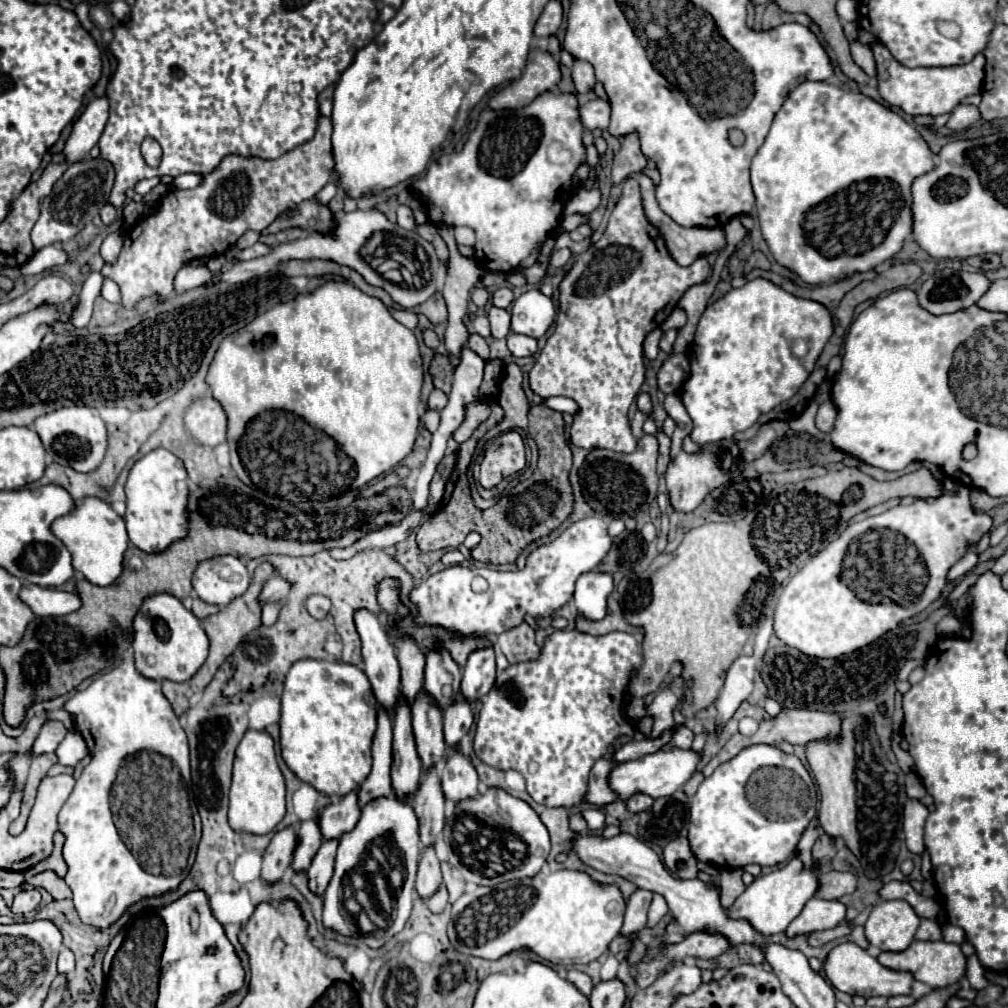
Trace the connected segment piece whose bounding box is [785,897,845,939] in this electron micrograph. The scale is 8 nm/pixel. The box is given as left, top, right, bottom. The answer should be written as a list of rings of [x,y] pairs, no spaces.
[[[809,899],[805,903],[805,909],[791,921],[791,925],[785,929],[785,935],[789,939],[797,935],[809,935],[815,931],[837,927],[845,919],[845,905],[839,901],[825,901],[825,899]]]

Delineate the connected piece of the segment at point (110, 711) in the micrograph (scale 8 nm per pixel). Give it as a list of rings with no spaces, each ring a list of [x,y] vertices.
[[[123,659],[95,679],[85,691],[77,691],[63,709],[73,715],[75,727],[85,737],[91,755],[91,763],[83,769],[71,797],[59,813],[59,829],[65,835],[63,857],[69,865],[65,881],[73,891],[73,903],[81,921],[97,929],[107,929],[129,905],[147,897],[171,893],[189,875],[189,859],[187,869],[179,875],[153,875],[139,865],[121,841],[109,807],[111,787],[121,763],[133,753],[157,753],[177,765],[181,779],[188,785],[191,780],[189,747],[179,717],[161,693],[161,683],[143,677],[135,669],[133,659]]]

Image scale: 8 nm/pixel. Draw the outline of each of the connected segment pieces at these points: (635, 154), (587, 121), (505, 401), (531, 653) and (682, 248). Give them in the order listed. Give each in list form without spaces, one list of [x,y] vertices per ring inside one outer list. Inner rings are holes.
[[[629,133],[623,137],[621,151],[613,159],[613,171],[611,171],[611,181],[613,185],[625,179],[631,173],[639,173],[645,169],[645,155],[639,149],[639,137],[637,133]]]
[[[593,99],[585,105],[579,107],[581,113],[581,121],[585,129],[607,129],[609,127],[609,117],[611,117],[611,107],[607,101],[603,99]]]
[[[513,363],[505,365],[503,379],[499,383],[499,399],[497,403],[505,409],[505,419],[501,425],[496,425],[478,442],[476,452],[481,452],[483,446],[500,433],[511,429],[525,429],[528,425],[529,401],[522,388],[523,375],[521,369]]]
[[[527,623],[501,633],[497,637],[497,643],[511,665],[521,661],[535,661],[541,657],[541,647],[535,641],[535,631]]]
[[[645,173],[637,175],[643,195],[643,207],[645,215],[649,217],[649,223],[655,225],[671,253],[671,257],[677,261],[677,255],[699,255],[699,253],[715,253],[725,245],[725,235],[721,229],[705,229],[705,227],[693,227],[685,229],[673,223],[657,205],[655,201],[655,183]]]

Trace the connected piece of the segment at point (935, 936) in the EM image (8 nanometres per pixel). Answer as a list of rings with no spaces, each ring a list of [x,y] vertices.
[[[921,919],[921,925],[915,933],[915,939],[919,939],[919,941],[939,941],[941,939],[941,927],[931,919]]]

